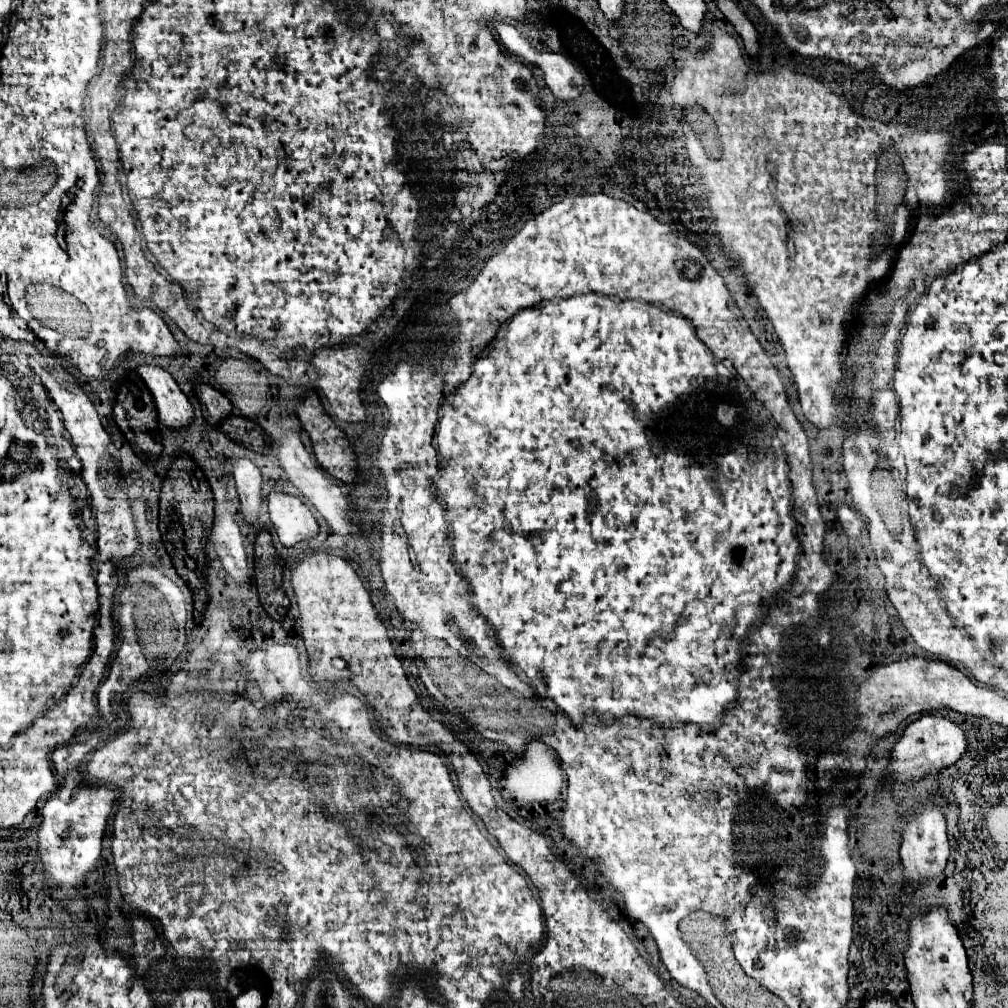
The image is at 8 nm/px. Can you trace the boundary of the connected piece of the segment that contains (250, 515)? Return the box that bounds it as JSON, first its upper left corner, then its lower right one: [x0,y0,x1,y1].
[234,459,262,523]

